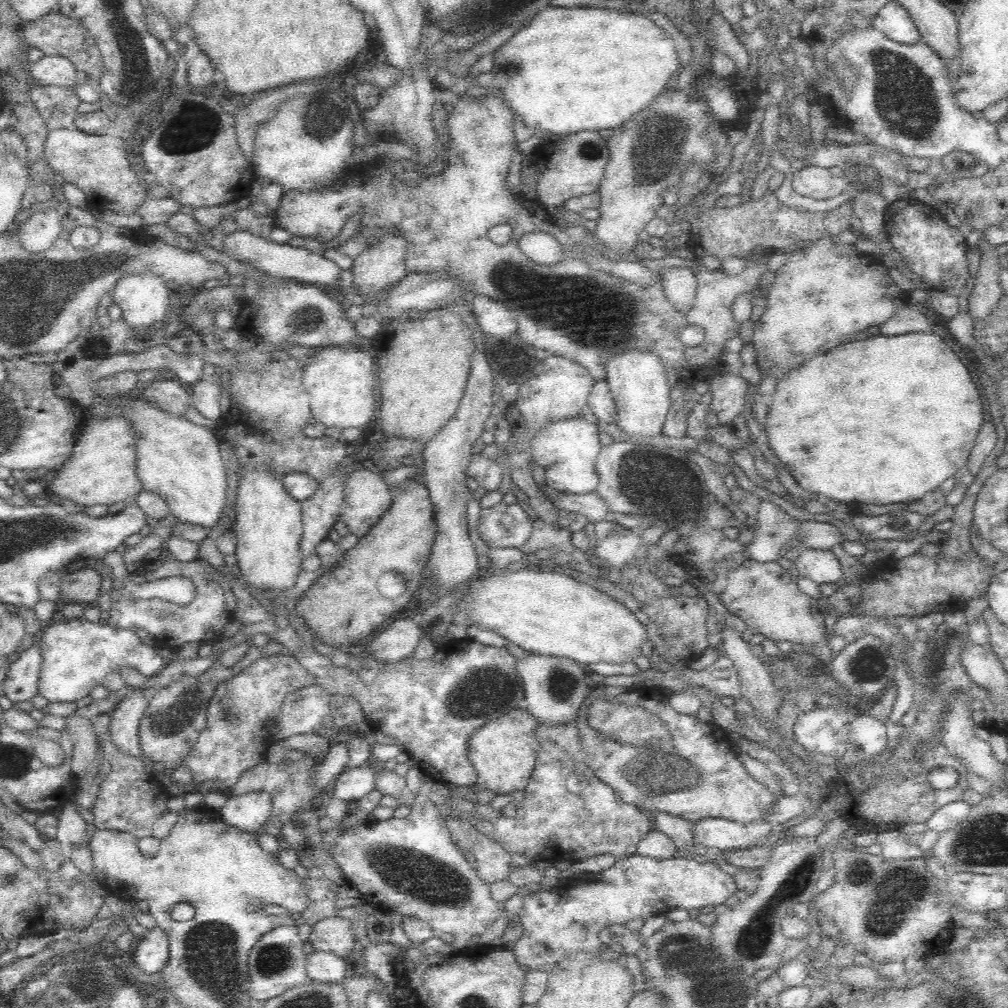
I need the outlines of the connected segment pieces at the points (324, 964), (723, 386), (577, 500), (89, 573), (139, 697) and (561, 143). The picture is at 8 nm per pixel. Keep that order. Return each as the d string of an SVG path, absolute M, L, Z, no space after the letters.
M328 951L307 953L306 970L309 980L326 984L344 984L348 961Z
M728 368L709 382L709 391L712 392L709 410L716 415L720 425L731 424L736 415L744 410L744 396L753 389L751 384L740 375L730 374Z
M538 484L538 489L551 500L555 508L585 515L592 523L605 520L605 514L609 511L595 490L583 493L560 492L546 484Z
M82 568L72 574L65 571L60 582L61 603L92 603L97 600L101 588L101 576L97 570Z
M144 690L129 691L109 711L109 739L122 754L136 757L143 754L139 741L139 724L148 701Z
M578 132L558 140L552 152L546 156L546 170L538 173L536 180L537 199L546 208L561 207L566 200L599 191L605 166L609 160L606 140L598 132Z

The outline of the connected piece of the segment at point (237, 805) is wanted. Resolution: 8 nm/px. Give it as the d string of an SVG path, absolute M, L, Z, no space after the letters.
M246 792L244 794L236 794L236 796L228 794L220 813L226 825L239 828L244 832L261 832L260 828L262 828L272 816L272 807L272 799L269 792Z

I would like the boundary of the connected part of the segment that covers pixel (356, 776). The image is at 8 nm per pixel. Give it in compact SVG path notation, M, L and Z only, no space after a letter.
M371 762L360 767L344 768L335 778L333 797L346 803L359 801L374 789L374 785L375 771Z

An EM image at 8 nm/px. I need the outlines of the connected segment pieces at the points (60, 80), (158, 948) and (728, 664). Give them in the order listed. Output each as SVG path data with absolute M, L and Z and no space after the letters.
M42 56L38 62L30 62L31 82L42 86L75 86L77 71L70 60L62 56Z
M153 927L139 937L139 942L129 958L137 964L140 972L154 974L166 966L169 954L168 935L161 928Z
M718 655L716 661L700 672L685 674L692 685L706 687L719 697L731 696L735 701L743 698L739 689L739 679L733 660L726 655Z

